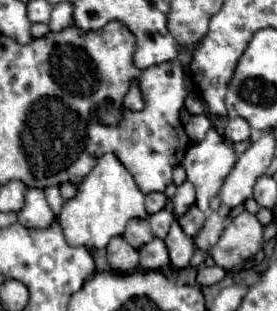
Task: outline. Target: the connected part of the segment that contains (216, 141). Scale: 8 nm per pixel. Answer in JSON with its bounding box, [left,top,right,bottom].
[182,128,236,212]

